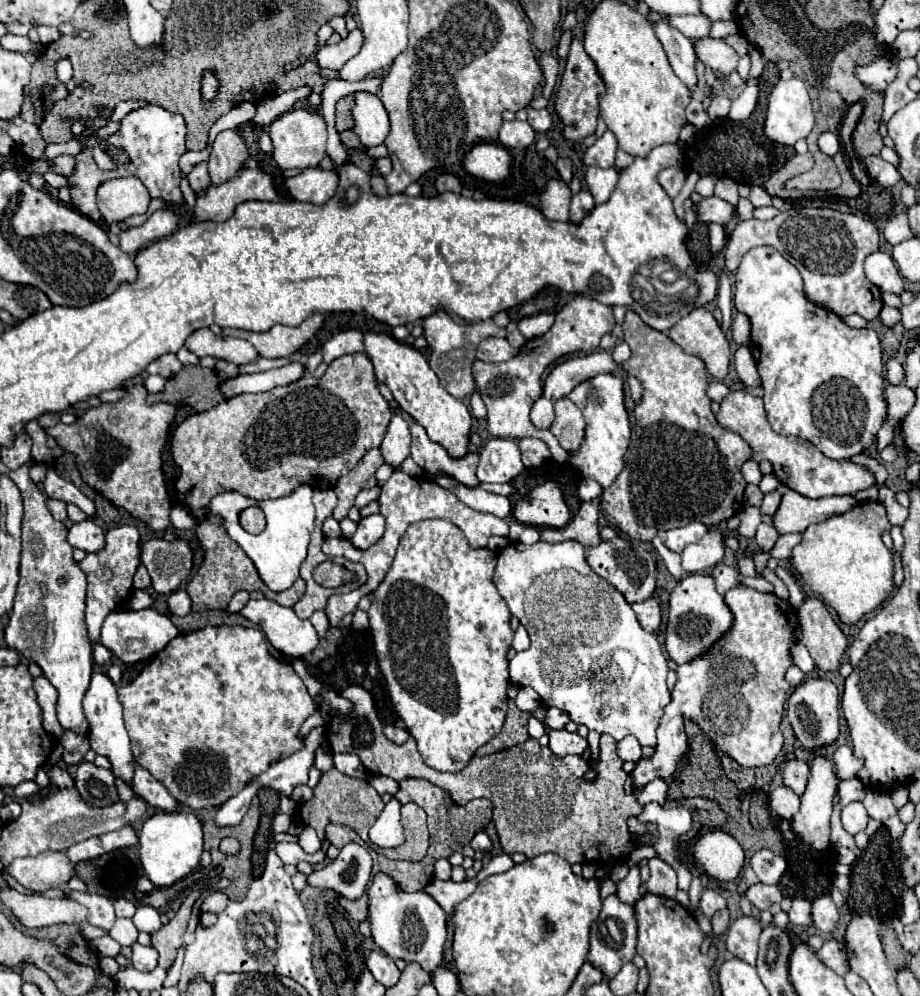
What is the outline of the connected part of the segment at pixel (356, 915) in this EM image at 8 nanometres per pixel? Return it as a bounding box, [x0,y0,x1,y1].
[339,897,369,921]

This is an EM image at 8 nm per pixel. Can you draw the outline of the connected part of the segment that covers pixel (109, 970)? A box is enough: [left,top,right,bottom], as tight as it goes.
[99,957,119,977]

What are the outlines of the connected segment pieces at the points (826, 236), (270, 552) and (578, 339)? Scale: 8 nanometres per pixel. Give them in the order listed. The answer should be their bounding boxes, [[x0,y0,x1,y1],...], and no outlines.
[[723,209,883,321],[209,485,315,591],[473,297,615,463]]

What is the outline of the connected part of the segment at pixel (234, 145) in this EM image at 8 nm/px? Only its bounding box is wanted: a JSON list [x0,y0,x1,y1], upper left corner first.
[209,131,249,185]

